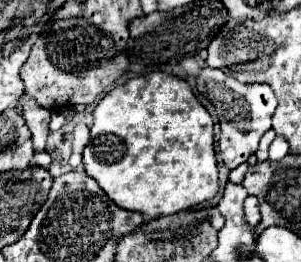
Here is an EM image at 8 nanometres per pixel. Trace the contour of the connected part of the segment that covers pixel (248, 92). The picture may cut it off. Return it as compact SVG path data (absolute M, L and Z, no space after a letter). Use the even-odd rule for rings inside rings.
M212 67L200 69L200 75L196 77L196 89L214 105L220 121L218 157L228 169L236 169L240 163L246 163L252 153L256 153L262 135L272 127L272 115L276 111L278 99L270 85L244 85Z

